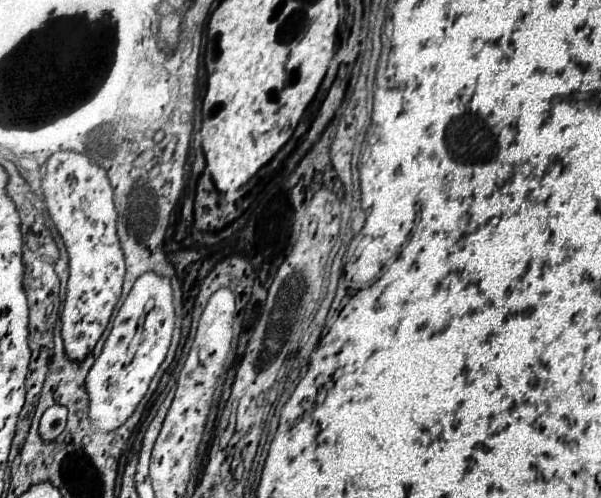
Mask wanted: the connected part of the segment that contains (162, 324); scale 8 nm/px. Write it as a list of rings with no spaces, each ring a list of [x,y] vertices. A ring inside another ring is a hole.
[[[143,273],[121,305],[103,351],[87,375],[89,413],[93,413],[95,431],[111,433],[133,415],[139,401],[145,397],[153,375],[165,361],[171,345],[173,323],[175,311],[169,279],[155,273]]]

